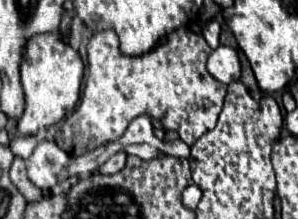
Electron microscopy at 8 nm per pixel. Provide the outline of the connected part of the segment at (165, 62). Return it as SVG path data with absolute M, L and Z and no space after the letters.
M180 27L168 35L168 41L150 53L142 57L126 57L120 51L118 35L114 31L100 31L94 33L88 41L86 53L88 53L88 81L82 93L82 99L76 107L76 111L62 121L62 127L56 133L56 143L60 149L64 149L68 155L84 155L100 145L106 145L110 141L116 141L124 135L128 123L136 119L138 115L154 117L162 123L164 129L172 129L180 135L180 139L188 145L194 145L196 139L200 139L214 123L218 121L218 115L224 105L226 85L218 83L208 71L206 71L206 59L210 55L210 45L196 33L188 31L186 27Z

